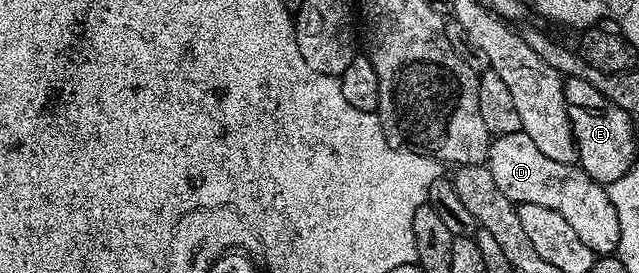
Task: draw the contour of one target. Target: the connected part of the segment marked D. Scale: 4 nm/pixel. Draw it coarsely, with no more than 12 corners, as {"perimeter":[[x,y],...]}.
{"perimeter":[[521,130],[485,165],[512,203],[560,212],[596,256],[618,253],[609,189]]}

